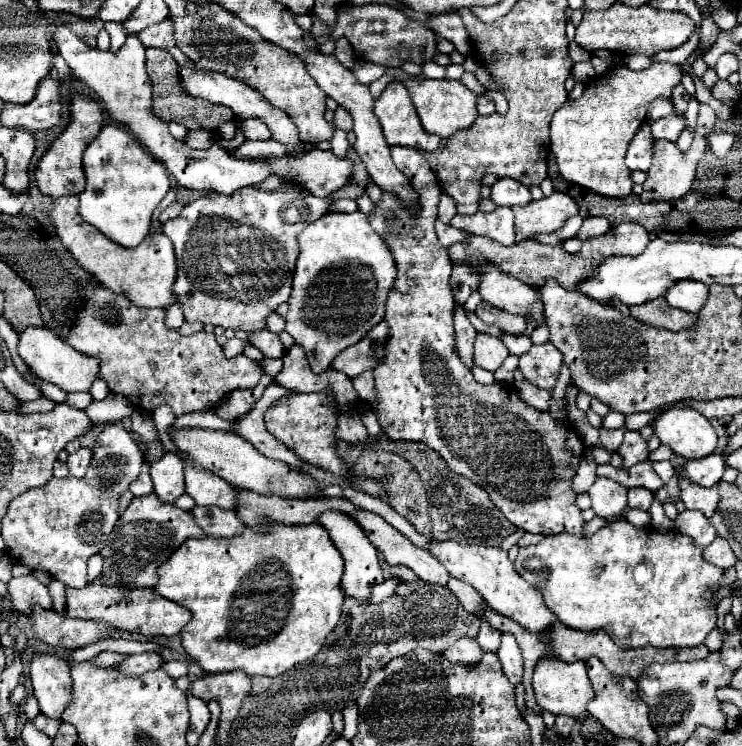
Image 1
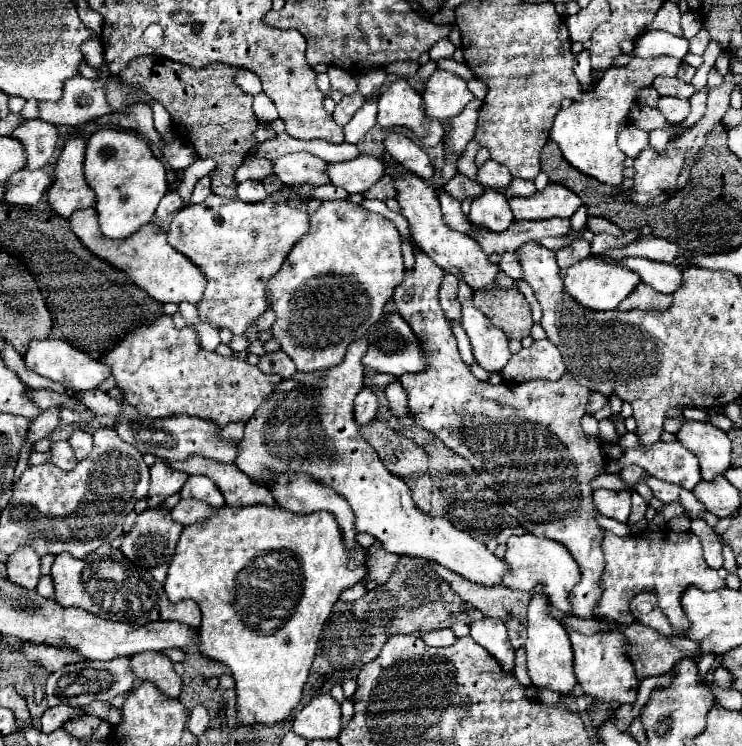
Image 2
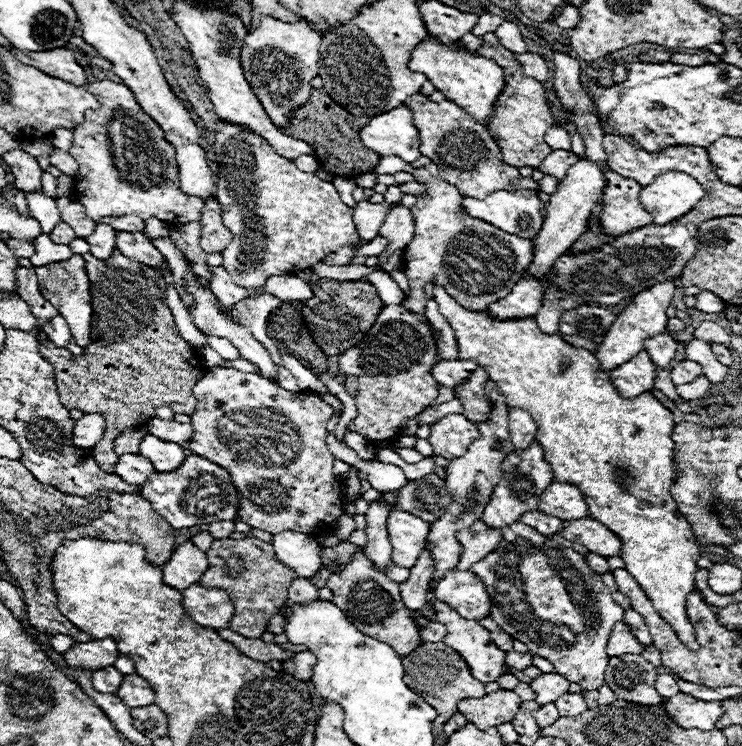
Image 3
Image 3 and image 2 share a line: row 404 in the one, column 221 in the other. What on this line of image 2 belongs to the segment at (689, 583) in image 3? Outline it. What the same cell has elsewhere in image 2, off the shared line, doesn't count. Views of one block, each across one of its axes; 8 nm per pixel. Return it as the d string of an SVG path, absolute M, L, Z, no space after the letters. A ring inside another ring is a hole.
M222 506L222 508L218 508L218 514L214 514L214 518L210 522L196 522L196 524L190 524L184 528L184 532L176 544L176 552L172 556L172 562L168 566L164 590L166 590L166 596L170 598L170 602L194 600L200 606L202 626L200 626L200 634L198 634L196 644L198 644L198 650L202 656L216 660L216 662L222 662L230 668L230 672L236 680L236 690L238 690L238 714L236 714L236 718L244 724L260 722L266 726L278 726L282 720L286 720L300 706L302 688L306 684L310 664L316 656L318 638L320 638L320 632L324 628L324 622L328 620L328 616L332 612L332 606L336 604L336 600L340 598L340 594L344 590L352 588L364 576L366 576L364 570L350 570L348 568L348 554L346 554L344 542L340 540L338 524L334 522L334 516L330 512L314 512L308 516L298 516L298 514L290 514L286 510L280 510L280 506L276 506L274 510L270 510L268 506L248 506L248 508Z

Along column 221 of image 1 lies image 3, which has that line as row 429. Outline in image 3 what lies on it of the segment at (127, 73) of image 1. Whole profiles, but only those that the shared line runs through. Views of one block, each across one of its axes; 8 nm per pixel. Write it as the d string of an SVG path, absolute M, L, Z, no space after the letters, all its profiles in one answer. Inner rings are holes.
M152 418L146 422L146 432L158 436L160 440L170 440L174 444L184 446L192 438L192 426L190 424L180 424L174 420L162 420L162 418Z

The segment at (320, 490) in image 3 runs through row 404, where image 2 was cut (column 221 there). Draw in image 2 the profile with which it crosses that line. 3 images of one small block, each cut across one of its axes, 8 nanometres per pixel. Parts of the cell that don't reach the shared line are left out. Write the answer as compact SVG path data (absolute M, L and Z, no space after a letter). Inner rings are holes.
M302 184L302 186L284 186L280 192L270 194L262 202L246 204L238 198L222 198L222 196L208 196L200 204L188 204L182 210L174 214L174 220L168 230L168 242L172 248L182 252L192 264L196 264L204 278L206 278L206 290L202 300L198 302L198 314L204 322L210 326L222 330L228 328L232 334L246 334L250 340L258 338L258 328L252 328L252 324L268 310L268 294L266 294L266 282L270 276L274 276L282 262L286 260L288 252L302 240L304 234L310 230L308 220L308 202L312 200L314 186ZM290 192L296 192L302 202L298 208L288 206Z

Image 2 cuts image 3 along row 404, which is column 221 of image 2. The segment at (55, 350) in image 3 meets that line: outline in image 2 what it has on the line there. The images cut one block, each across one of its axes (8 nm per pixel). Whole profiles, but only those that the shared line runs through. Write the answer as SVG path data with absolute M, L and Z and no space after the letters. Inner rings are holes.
M138 56L120 72L126 82L138 82L138 86L142 86L154 100L162 102L172 116L174 132L188 136L200 158L212 158L220 164L210 172L212 192L218 196L236 196L234 172L250 148L256 146L256 138L252 134L258 126L252 110L254 98L234 84L236 72L238 70L234 70L234 66L218 64L192 68L162 56Z

